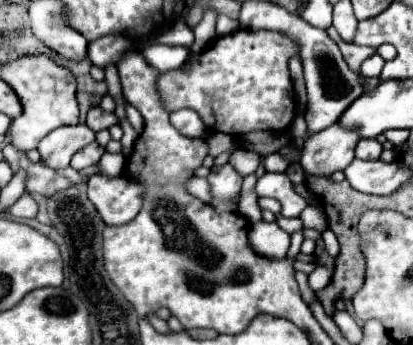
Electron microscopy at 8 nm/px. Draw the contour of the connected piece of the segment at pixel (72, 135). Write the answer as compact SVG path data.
M86 124L62 126L50 132L38 144L38 152L42 154L42 162L48 168L60 170L60 168L70 166L70 158L84 146L92 144L94 140L96 140L96 132L90 130Z

